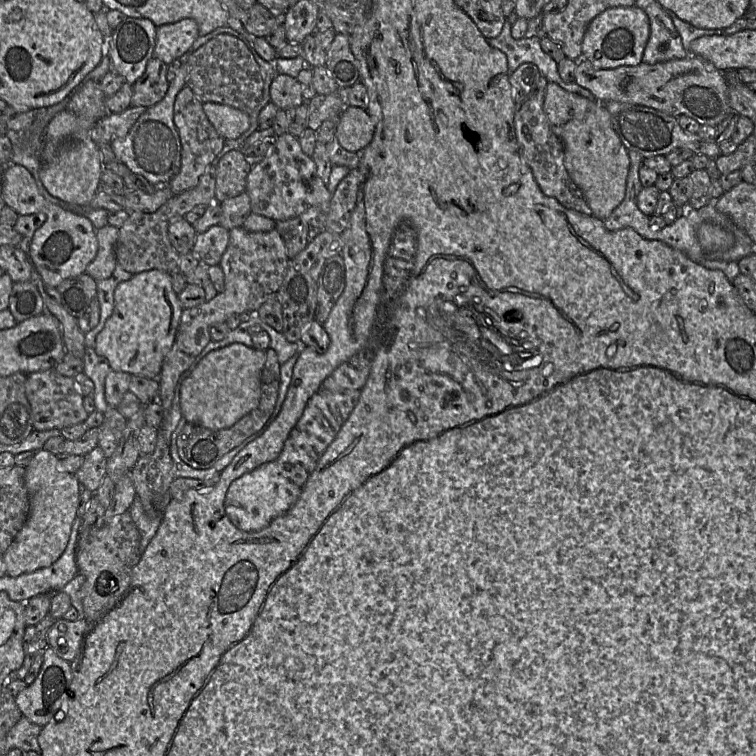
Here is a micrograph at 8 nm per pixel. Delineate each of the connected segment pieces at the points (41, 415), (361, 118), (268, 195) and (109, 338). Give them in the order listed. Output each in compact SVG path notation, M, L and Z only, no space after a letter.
M54 368L27 374L25 393L32 411L34 430L61 430L83 423L89 415L83 405L84 396L80 393L74 378L65 377L56 372Z
M347 105L340 115L335 136L344 149L358 152L372 141L375 129L375 122L366 109Z
M290 133L275 136L266 156L259 163L252 166L247 177L246 192L250 197L251 212L253 214L271 218L276 222L298 217L307 223L312 231L324 229L332 194L319 177L317 166L312 157L307 156L302 151L299 138Z
M153 269L134 274L114 291L114 308L98 333L95 352L108 360L112 370L158 379L162 364L176 340L184 308L172 288L171 274Z

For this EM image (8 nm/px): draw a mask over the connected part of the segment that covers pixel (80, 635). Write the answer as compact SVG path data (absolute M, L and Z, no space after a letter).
M64 618L55 621L47 634L48 646L62 659L71 663L78 655L82 641L88 631L88 621Z

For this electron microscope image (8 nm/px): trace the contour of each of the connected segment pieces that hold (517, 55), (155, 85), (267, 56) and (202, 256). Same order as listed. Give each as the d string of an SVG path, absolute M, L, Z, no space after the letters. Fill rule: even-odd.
M506 17L501 33L496 38L487 39L491 47L499 49L506 55L510 74L523 63L533 63L548 82L556 83L568 92L596 101L589 90L575 82L567 83L561 79L558 73L558 63L542 50L540 38L533 36L514 39L511 36L511 28L512 25Z
M153 56L148 61L144 74L133 85L131 107L152 107L160 102L169 87L167 71L168 65Z
M229 26L219 27L205 36L199 36L187 52L188 56L201 47L203 44L216 37L219 34L230 34L240 39L254 55L255 60L260 66L264 79L264 91L260 104L250 113L250 127L237 139L225 140L223 149L216 156L212 164L218 164L221 158L229 151L242 149L245 146L246 139L254 133L259 127L259 114L263 108L271 101L270 86L273 79L278 74L287 74L296 78L299 72L307 65L303 55L294 58L277 57L277 51L273 48L264 37L257 37L252 44L244 35L232 29Z
M220 224L214 225L207 231L196 234L192 253L209 266L219 265L228 243L229 230Z

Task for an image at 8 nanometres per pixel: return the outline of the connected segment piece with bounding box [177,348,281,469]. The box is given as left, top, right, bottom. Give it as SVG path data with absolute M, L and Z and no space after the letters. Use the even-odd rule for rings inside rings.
M272 348L265 351L266 360L261 373L261 397L258 406L242 417L233 426L225 429L211 430L187 422L177 438L177 447L180 458L195 469L213 467L224 455L239 446L245 439L258 432L273 413L280 387L280 363Z

